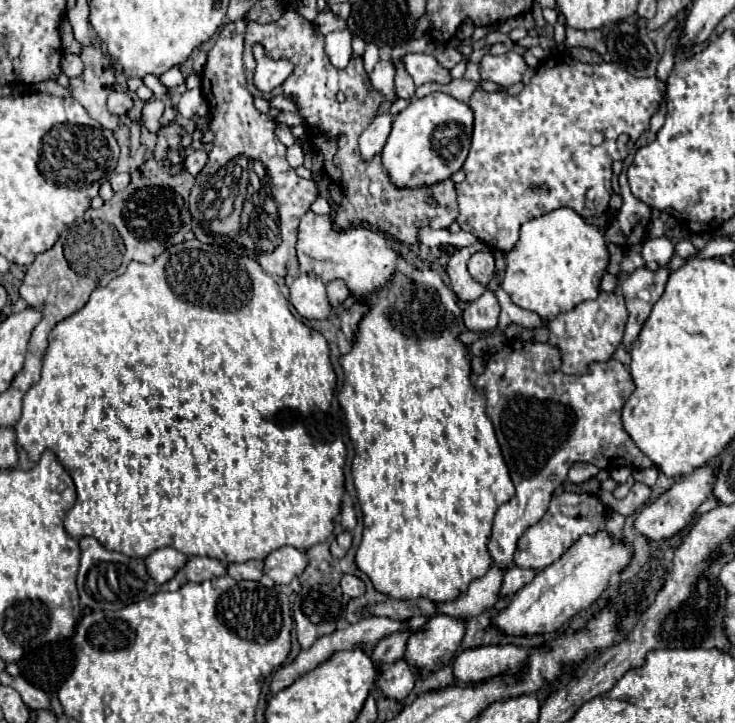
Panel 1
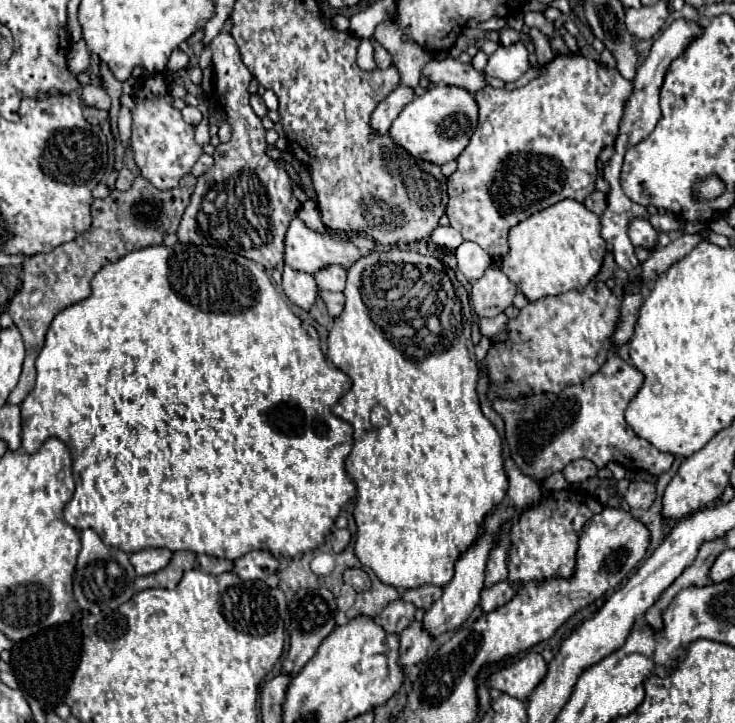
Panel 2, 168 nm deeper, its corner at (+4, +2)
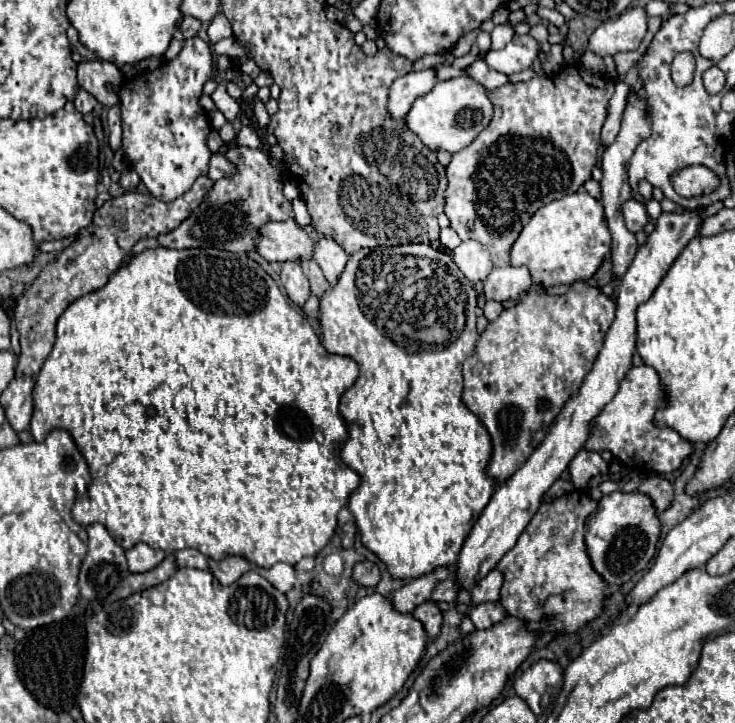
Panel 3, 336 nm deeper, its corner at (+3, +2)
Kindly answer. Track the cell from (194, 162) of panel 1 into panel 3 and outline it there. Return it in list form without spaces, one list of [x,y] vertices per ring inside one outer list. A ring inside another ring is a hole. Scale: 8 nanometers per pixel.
[[[214,153],[214,155],[212,155],[212,159],[210,159],[210,171],[208,171],[208,177],[210,177],[212,181],[230,177],[230,175],[234,175],[234,173],[236,173],[236,165],[230,163],[224,153]]]

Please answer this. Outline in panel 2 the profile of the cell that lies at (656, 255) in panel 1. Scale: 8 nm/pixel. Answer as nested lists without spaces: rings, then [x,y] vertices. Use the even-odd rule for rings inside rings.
[[[635,219],[629,227],[629,239],[635,247],[643,247],[647,251],[653,251],[657,247],[657,231],[651,227],[647,219]]]

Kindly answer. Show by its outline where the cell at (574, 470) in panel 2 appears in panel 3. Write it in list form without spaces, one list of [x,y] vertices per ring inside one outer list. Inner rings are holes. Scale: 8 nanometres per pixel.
[[[582,449],[570,463],[570,481],[576,485],[576,489],[584,489],[594,475],[608,473],[608,463],[600,457],[600,453]]]

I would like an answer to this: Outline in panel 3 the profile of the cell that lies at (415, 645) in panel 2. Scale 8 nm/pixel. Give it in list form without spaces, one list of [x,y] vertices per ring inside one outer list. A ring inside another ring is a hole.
[[[430,599],[430,601],[420,603],[420,605],[414,609],[414,617],[424,623],[424,629],[426,629],[426,633],[428,633],[430,639],[438,637],[440,625],[442,625],[442,611],[440,611],[440,607],[438,607],[436,601]]]

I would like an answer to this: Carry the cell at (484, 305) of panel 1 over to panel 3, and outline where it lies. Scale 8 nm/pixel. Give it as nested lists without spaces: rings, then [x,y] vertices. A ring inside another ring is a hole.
[[[494,267],[484,281],[484,297],[496,301],[516,301],[532,285],[530,271],[522,267]]]

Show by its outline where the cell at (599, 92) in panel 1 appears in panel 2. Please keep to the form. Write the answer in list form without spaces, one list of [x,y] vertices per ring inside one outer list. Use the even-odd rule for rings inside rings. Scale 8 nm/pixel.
[[[557,55],[553,61],[549,61],[541,73],[531,79],[525,87],[521,89],[513,89],[513,91],[505,91],[505,89],[493,89],[493,87],[483,87],[481,91],[477,91],[473,97],[479,105],[479,123],[477,129],[469,141],[469,145],[465,147],[465,151],[459,155],[457,159],[457,171],[447,179],[447,193],[449,193],[449,203],[447,203],[447,217],[451,221],[451,227],[455,227],[457,231],[461,231],[463,239],[473,241],[477,245],[481,245],[493,259],[501,259],[507,255],[509,251],[509,243],[507,243],[507,233],[513,225],[517,225],[519,221],[527,219],[529,215],[547,209],[551,205],[555,205],[557,201],[563,199],[575,199],[579,203],[583,203],[593,191],[595,191],[595,179],[597,179],[597,157],[599,153],[607,147],[607,143],[615,143],[617,135],[619,135],[619,125],[621,119],[625,115],[625,105],[627,99],[633,93],[633,83],[623,79],[621,73],[617,69],[609,69],[605,65],[601,65],[599,61],[587,59],[583,55]]]

